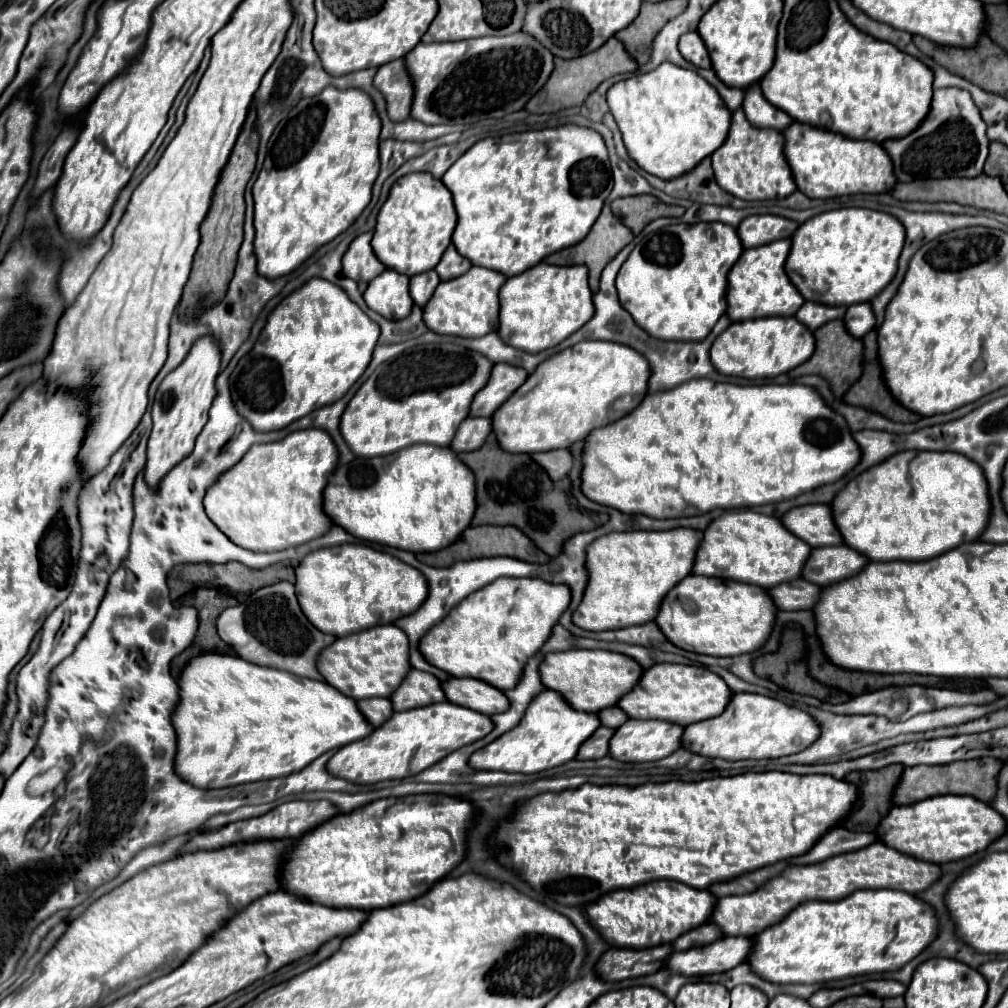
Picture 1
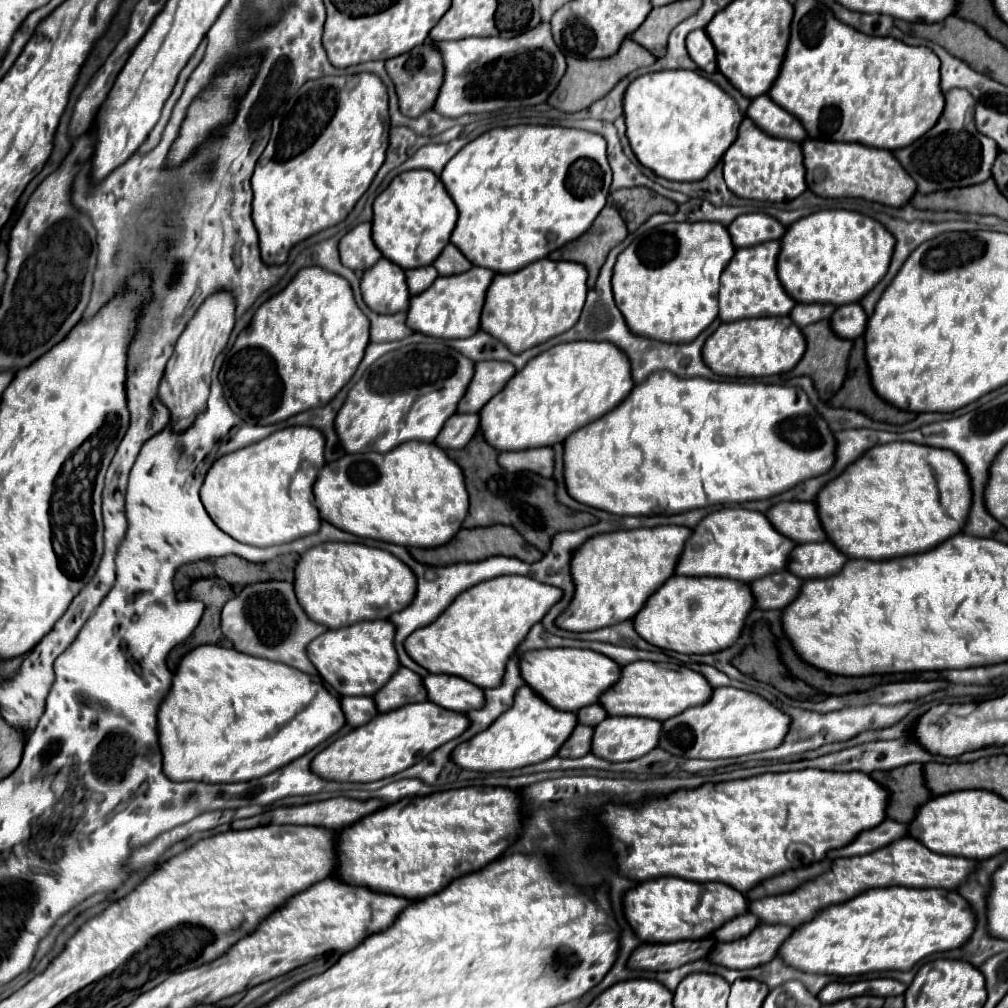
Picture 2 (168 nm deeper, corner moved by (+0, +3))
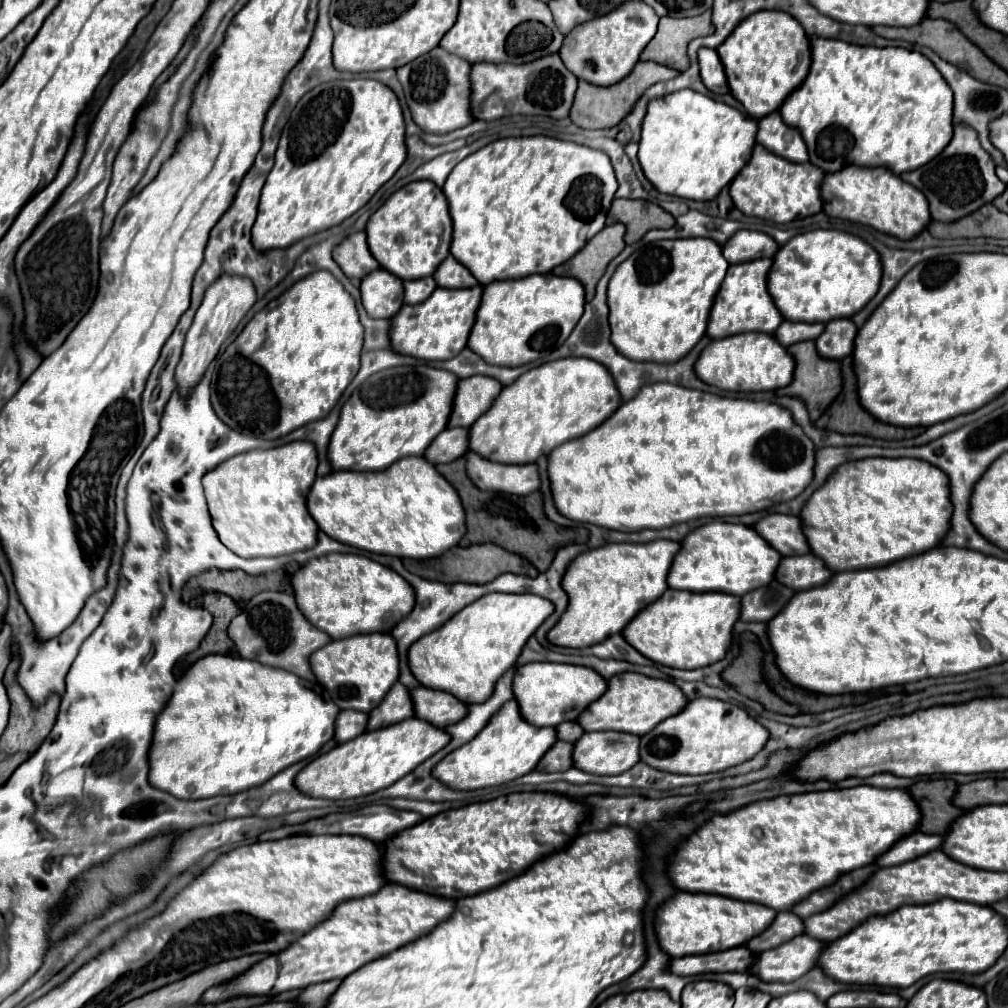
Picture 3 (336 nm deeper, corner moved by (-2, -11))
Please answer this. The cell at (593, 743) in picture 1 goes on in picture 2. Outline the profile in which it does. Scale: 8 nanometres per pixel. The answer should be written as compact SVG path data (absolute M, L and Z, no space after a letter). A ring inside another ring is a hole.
M576 725L576 729L572 731L572 737L568 737L568 741L564 741L564 745L560 747L560 753L556 753L558 757L582 757L590 751L590 741L592 741L592 727L586 725Z

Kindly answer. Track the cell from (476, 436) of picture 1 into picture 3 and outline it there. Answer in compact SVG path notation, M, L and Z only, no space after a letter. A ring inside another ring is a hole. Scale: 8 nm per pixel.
M444 429L434 443L426 449L424 457L438 465L438 463L452 463L454 459L462 457L470 447L468 447L468 429Z

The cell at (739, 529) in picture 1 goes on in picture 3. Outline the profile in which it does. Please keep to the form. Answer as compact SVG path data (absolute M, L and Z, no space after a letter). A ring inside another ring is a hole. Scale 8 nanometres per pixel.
M712 521L686 535L668 573L668 585L694 593L717 591L742 597L770 583L780 561L782 555L752 527Z

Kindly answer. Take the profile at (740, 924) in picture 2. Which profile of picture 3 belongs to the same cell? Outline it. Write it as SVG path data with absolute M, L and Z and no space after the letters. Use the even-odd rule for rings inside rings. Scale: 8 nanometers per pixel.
M784 911L784 913L778 913L772 921L772 925L762 931L760 935L752 937L750 941L744 943L744 947L748 947L752 953L762 953L766 949L772 949L772 947L778 947L780 943L786 943L790 941L792 937L800 935L802 931L802 923L798 923L800 917L794 917L790 915L790 911Z

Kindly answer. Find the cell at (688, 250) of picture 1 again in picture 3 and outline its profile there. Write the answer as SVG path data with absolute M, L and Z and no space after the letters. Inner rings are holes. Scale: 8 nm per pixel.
M714 239L656 241L634 251L616 269L608 285L614 347L632 361L672 363L682 359L706 335L710 307L726 269L728 261Z

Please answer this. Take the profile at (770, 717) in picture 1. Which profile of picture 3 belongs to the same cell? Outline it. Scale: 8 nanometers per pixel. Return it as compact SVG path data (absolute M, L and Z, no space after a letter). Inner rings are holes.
M700 697L690 701L682 713L662 721L654 727L654 731L642 737L642 761L668 773L716 773L750 761L766 747L768 739L770 731L752 719L744 709L726 701Z

